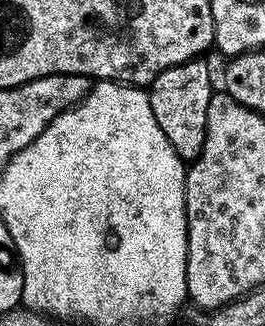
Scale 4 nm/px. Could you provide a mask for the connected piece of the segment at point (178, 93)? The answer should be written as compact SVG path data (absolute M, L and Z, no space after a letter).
M203 59L186 61L161 71L161 75L151 81L147 93L157 127L165 131L165 139L169 139L173 151L177 151L185 163L196 161L201 155L201 147L205 147L205 123L209 119L209 99L213 92L211 69L205 62Z

